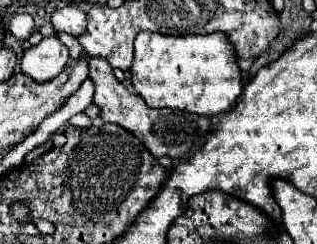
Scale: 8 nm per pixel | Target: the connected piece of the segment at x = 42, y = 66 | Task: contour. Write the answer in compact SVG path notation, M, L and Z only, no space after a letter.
M53 35L41 39L39 45L33 45L31 49L25 51L21 59L21 69L25 75L37 81L47 81L59 75L67 61L69 61L67 47L59 41L57 35Z

